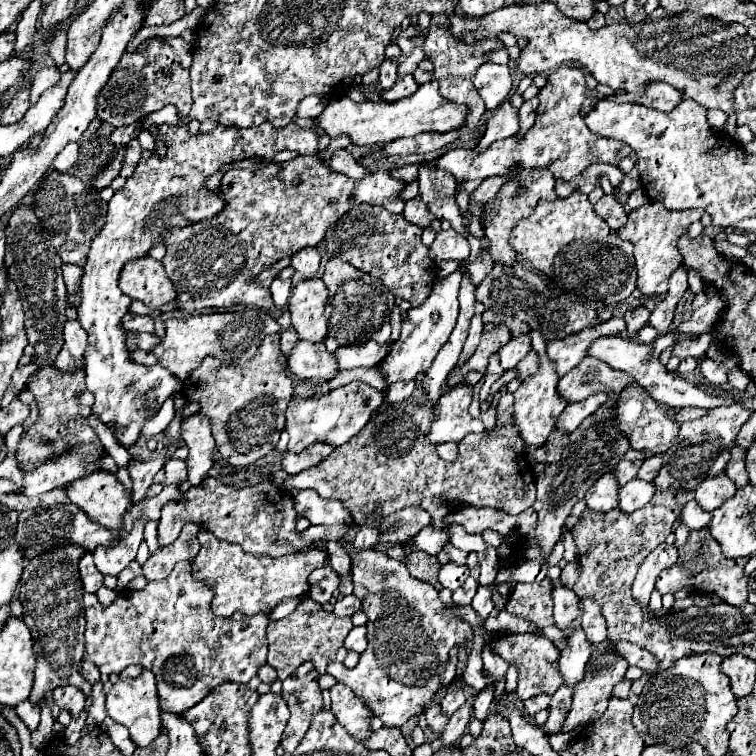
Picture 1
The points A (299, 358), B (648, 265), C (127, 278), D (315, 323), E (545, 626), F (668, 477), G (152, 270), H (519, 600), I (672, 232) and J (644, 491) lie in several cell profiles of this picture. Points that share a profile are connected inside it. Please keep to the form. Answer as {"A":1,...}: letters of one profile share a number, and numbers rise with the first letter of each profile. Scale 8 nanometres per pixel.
{"A":1,"B":2,"C":3,"D":4,"E":5,"F":6,"G":3,"H":5,"I":2,"J":7}

